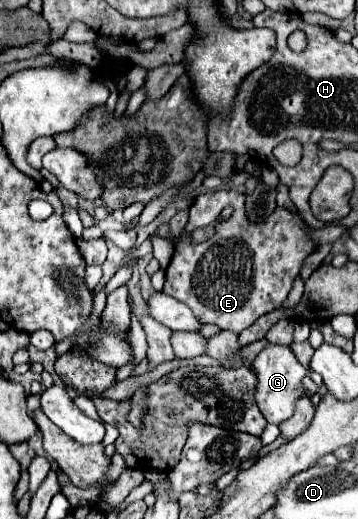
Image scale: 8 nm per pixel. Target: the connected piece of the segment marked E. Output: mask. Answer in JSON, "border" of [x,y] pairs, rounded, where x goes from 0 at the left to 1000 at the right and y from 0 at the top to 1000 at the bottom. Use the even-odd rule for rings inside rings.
{"border":[[[589,366],[589,370],[567,370],[545,382],[539,397],[528,401],[528,428],[522,428],[522,451],[534,451],[545,439],[567,439],[601,432],[601,455],[561,466],[561,470],[539,470],[534,462],[506,459],[506,466],[489,466],[489,486],[478,497],[478,509],[466,516],[466,536],[461,536],[461,555],[455,563],[517,582],[539,605],[578,624],[606,624],[623,636],[656,636],[662,644],[684,632],[696,632],[718,613],[729,613],[746,601],[763,601],[768,593],[779,593],[796,578],[802,566],[818,555],[824,536],[835,532],[846,505],[858,493],[869,493],[880,486],[880,466],[869,462],[869,455],[858,451],[858,435],[846,432],[846,424],[835,420],[830,408],[813,412],[807,401],[779,397],[735,432],[707,432],[690,424],[684,412],[684,378],[662,366]],[[628,397],[651,397],[656,408],[640,424],[628,428],[606,428],[612,408]]]}

